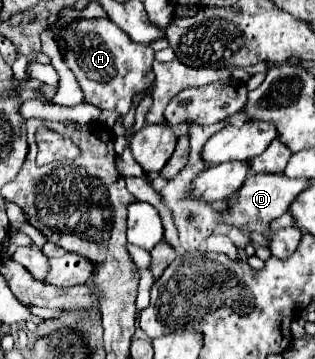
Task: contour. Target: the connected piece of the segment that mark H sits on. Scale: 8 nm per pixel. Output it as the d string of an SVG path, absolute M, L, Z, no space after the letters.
M109 20L71 22L63 30L63 40L69 46L65 62L81 84L85 100L101 110L113 110L119 116L125 116L131 108L133 96L153 84L153 48L131 42L131 38L127 38L127 34L123 34L123 30L119 30L119 26L111 24Z

